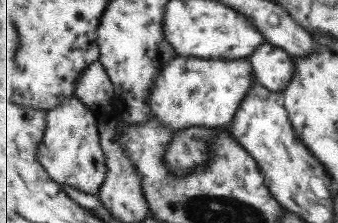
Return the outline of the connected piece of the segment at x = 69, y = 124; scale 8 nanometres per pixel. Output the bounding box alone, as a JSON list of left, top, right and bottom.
[37,96,108,195]

